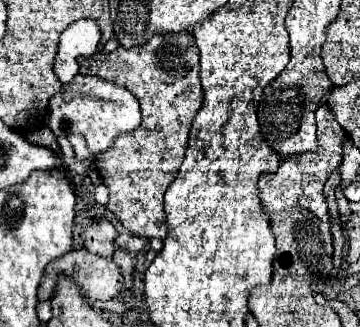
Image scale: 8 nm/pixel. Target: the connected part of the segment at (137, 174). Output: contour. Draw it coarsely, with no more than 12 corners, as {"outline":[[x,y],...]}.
{"outline":[[193,33],[81,57],[141,125],[95,157],[107,209],[165,239],[163,195],[203,105]]}

